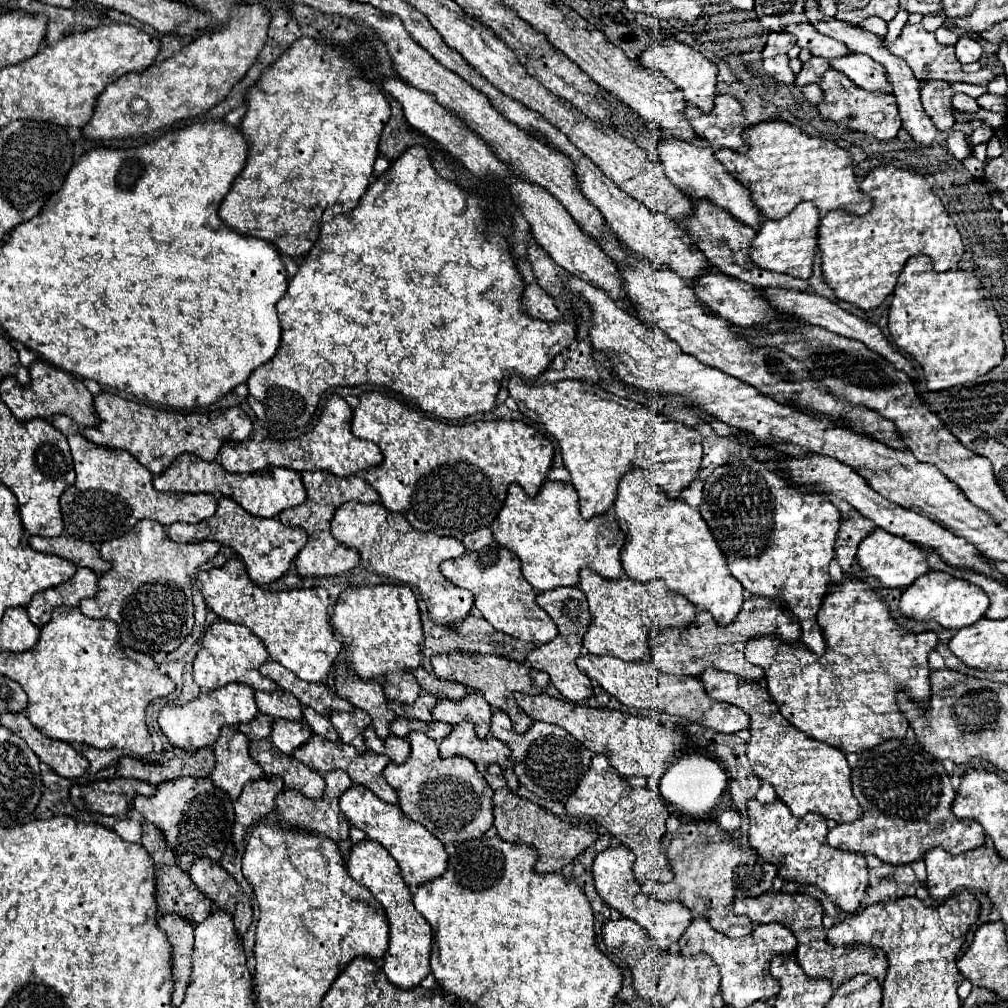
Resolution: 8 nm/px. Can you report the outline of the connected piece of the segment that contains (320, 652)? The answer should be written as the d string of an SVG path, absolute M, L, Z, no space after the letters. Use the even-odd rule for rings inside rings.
M232 559L218 569L200 571L196 577L196 585L206 605L210 605L210 609L220 619L244 625L254 635L258 635L266 645L272 661L284 665L286 669L296 673L302 681L310 683L326 681L338 653L342 651L342 643L336 639L330 627L328 617L330 599L324 587L282 593L264 591L258 585L252 585L240 559Z

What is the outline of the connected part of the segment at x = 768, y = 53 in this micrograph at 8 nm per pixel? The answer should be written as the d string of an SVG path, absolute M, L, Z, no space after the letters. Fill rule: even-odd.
M770 33L768 41L762 49L762 59L768 59L768 57L780 55L780 53L788 53L794 47L794 43L796 43L794 37L786 35L786 33Z

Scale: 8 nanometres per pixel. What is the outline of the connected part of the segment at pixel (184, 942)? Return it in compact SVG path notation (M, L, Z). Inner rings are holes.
M164 915L158 919L158 927L166 933L172 947L172 977L174 977L172 1007L178 1007L184 999L192 967L194 925L178 915Z

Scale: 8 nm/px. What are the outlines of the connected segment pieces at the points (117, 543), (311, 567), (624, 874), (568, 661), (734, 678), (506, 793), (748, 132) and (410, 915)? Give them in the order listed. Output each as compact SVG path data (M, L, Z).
M150 519L138 521L132 531L126 535L112 539L100 547L100 557L112 563L112 569L100 577L98 593L92 599L84 599L80 603L80 611L90 619L110 619L118 625L120 631L120 645L134 649L138 653L156 655L160 651L172 653L178 649L184 639L190 635L194 627L194 605L192 605L192 575L194 571L216 557L220 545L216 541L202 541L202 543L174 543L168 539L164 527Z
M304 471L302 481L304 481L304 487L308 493L306 501L298 507L290 507L290 509L280 513L280 521L286 527L292 527L292 529L298 527L298 529L304 529L308 533L308 543L302 547L302 551L296 555L296 561L294 561L298 575L300 577L336 577L336 575L352 571L358 565L360 555L356 549L346 549L338 541L332 539L330 521L340 505L344 505L348 501L378 503L380 501L378 493L358 475L340 479L328 471Z
M608 847L606 851L598 853L592 865L592 875L594 875L594 887L598 891L598 895L602 897L602 901L616 909L622 917L636 921L642 929L646 929L654 943L660 949L668 949L672 943L676 943L682 933L688 929L688 925L692 923L692 913L680 905L680 903L660 903L648 895L642 893L640 885L634 883L634 875L632 875L632 863L634 863L634 853L628 851L626 847Z
M558 587L554 591L544 591L538 593L536 603L554 619L558 625L558 635L554 641L536 647L526 655L526 663L534 669L546 671L554 683L554 687L572 703L580 703L592 695L590 689L590 679L582 675L576 667L576 659L582 649L582 637L590 627L590 613L588 613L588 603L586 595L580 591L580 587Z
M706 669L700 679L712 699L732 703L750 715L748 761L752 771L760 781L766 781L774 787L778 799L790 809L794 817L800 819L806 813L818 813L834 823L854 823L862 817L862 807L852 795L850 767L846 755L842 755L840 749L814 741L788 723L780 715L778 705L762 683L742 681L738 675L718 669Z
M490 765L486 769L484 779L494 791L494 827L498 829L498 837L508 843L522 843L530 845L538 853L538 861L534 865L534 871L544 875L544 873L556 873L564 865L572 863L590 843L596 841L596 833L592 829L584 829L578 825L572 825L568 821L560 821L554 817L554 813L546 811L544 807L534 805L528 799L518 797L512 793L502 777L502 769L498 765Z
M764 121L764 123L752 125L752 127L742 131L742 141L748 145L746 153L740 155L740 153L736 153L732 149L718 149L714 153L714 157L716 157L718 163L724 165L724 169L736 181L740 181L750 191L750 199L758 207L762 217L766 217L766 219L782 219L800 201L814 203L820 209L820 213L842 209L842 211L846 211L850 215L864 215L864 213L870 211L872 203L858 189L856 177L854 177L854 171L852 171L850 153L846 153L844 149L840 149L832 141L824 141L824 139L818 139L818 137L808 137L806 133L802 133L800 129L796 129L796 127L792 127L792 125L784 123L784 121Z
M366 839L352 847L348 873L356 883L364 885L386 911L386 917L390 923L390 943L388 943L382 971L386 973L388 981L400 989L418 987L420 981L430 973L428 961L432 951L432 929L428 921L414 909L410 889L406 889L406 883L400 875L400 869L394 857L380 843Z

